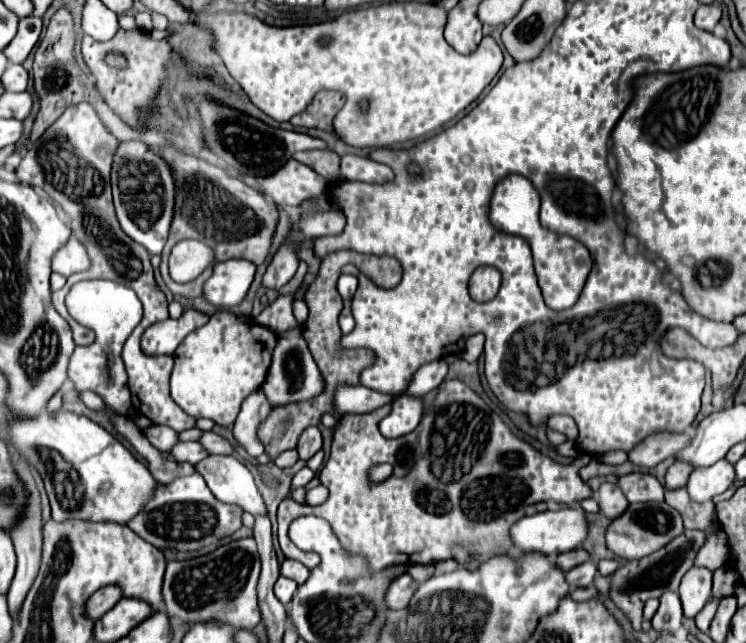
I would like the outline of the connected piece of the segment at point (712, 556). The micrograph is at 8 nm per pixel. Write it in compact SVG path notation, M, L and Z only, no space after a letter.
M716 531L708 537L708 543L698 551L694 565L698 565L698 567L702 565L710 571L716 571L730 559L728 555L730 555L728 535L724 531Z

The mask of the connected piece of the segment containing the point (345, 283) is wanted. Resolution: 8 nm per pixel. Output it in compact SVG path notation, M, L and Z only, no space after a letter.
M341 274L338 278L338 291L344 299L344 313L342 313L342 333L346 333L346 313L350 313L350 299L356 293L358 279L351 274Z

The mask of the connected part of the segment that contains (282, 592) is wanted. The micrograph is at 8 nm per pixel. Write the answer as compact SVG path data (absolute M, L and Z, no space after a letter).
M278 577L276 585L274 585L274 593L276 593L276 597L278 597L278 599L280 599L284 605L288 605L288 603L292 601L292 595L294 595L296 587L298 587L298 585L296 585L292 579Z

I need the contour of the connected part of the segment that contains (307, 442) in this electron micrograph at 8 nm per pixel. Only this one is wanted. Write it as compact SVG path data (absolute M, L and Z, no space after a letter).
M310 426L304 430L304 435L298 439L298 456L299 459L308 461L316 451L320 451L323 446L323 438L317 426Z

